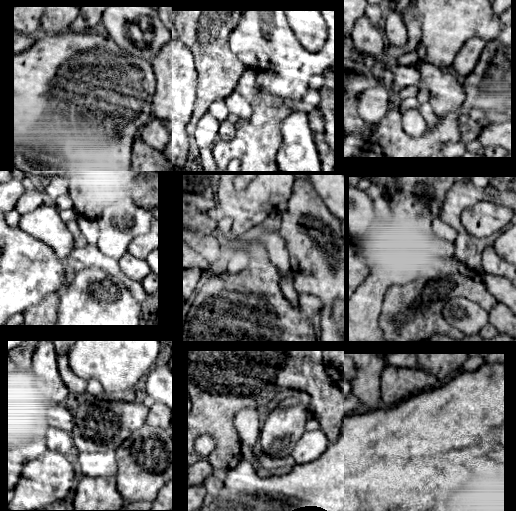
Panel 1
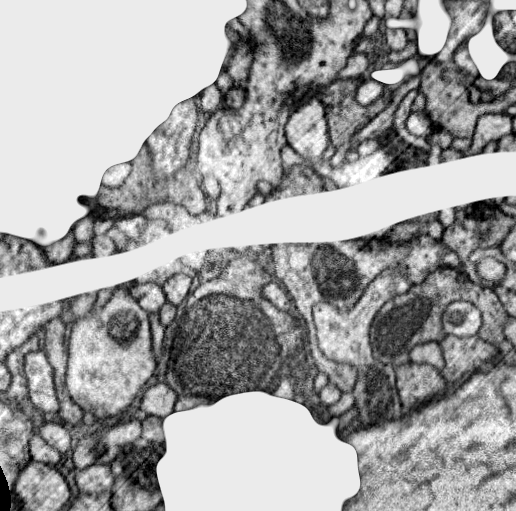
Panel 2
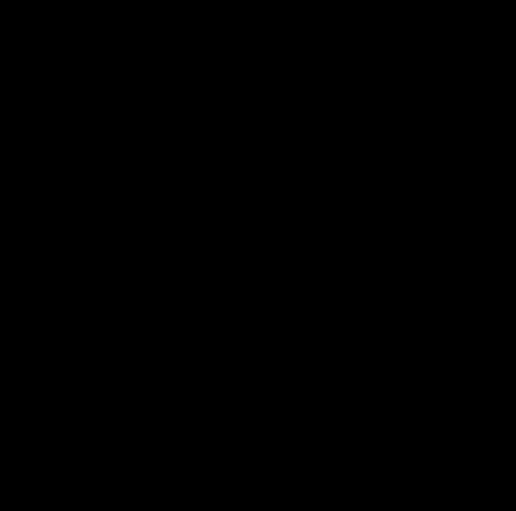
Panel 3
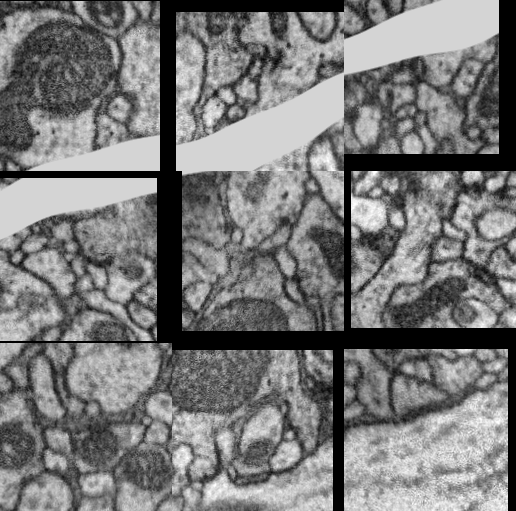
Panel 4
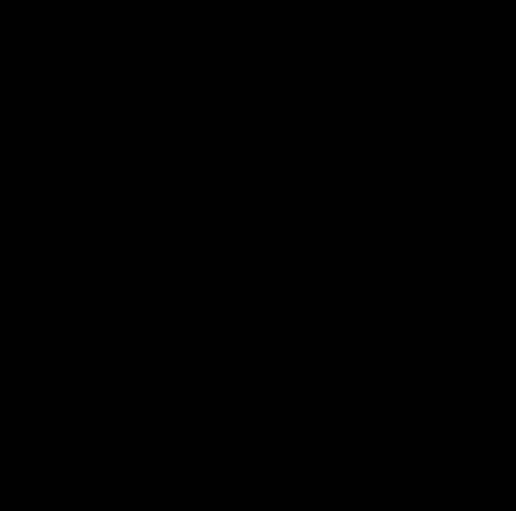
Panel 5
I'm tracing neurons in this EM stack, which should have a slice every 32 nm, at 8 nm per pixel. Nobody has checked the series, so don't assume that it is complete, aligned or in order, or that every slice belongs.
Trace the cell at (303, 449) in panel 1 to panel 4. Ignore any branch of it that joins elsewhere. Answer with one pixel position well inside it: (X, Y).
(289, 453)

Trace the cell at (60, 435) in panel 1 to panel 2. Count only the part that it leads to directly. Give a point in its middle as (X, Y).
(39, 450)

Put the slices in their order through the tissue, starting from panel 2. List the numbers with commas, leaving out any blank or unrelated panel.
2, 4, 1

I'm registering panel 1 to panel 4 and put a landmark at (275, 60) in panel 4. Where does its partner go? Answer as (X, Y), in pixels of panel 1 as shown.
(265, 72)

